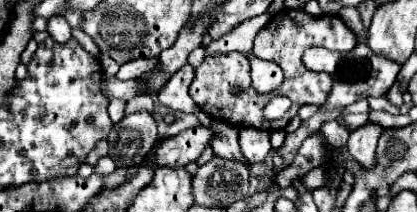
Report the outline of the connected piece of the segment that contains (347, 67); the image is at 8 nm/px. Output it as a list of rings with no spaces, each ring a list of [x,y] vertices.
[[[359,43],[349,53],[333,53],[333,51],[327,51],[323,47],[309,47],[303,53],[303,63],[309,65],[311,71],[329,73],[331,79],[333,79],[333,91],[327,97],[325,105],[321,105],[323,111],[333,111],[337,107],[347,107],[347,105],[355,103],[361,97],[385,95],[391,89],[391,85],[395,83],[395,79],[401,71],[399,63],[393,63],[393,59],[383,59],[383,55],[375,55],[367,47],[367,43]]]

